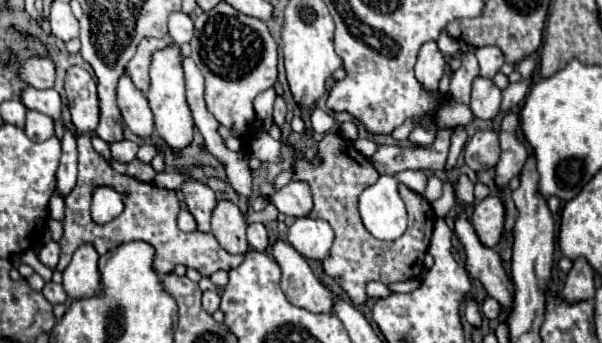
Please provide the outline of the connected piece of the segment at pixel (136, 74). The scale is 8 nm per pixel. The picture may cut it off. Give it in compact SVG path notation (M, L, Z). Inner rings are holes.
M143 38L141 44L137 46L137 52L135 56L131 58L129 66L127 66L127 72L131 76L131 80L135 82L135 86L145 92L147 86L149 86L149 62L151 62L151 52L157 50L159 46L163 46L165 42L157 40L157 38Z

